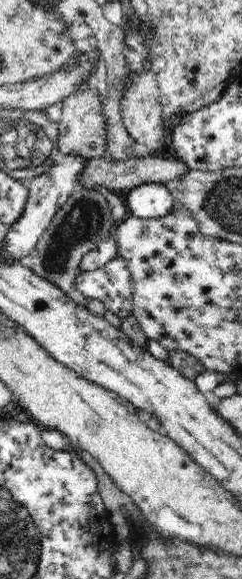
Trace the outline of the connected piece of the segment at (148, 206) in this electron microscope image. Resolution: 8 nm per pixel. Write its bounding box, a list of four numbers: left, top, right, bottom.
[126,182,175,219]

